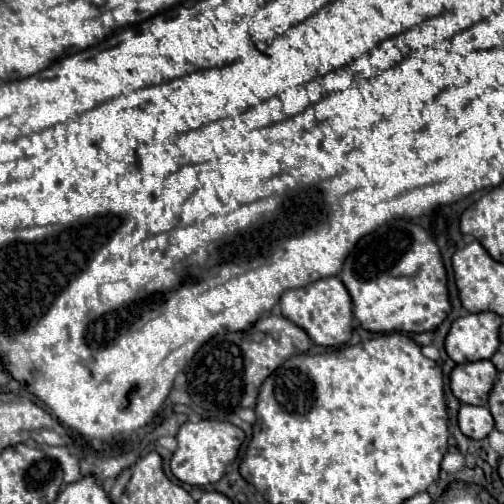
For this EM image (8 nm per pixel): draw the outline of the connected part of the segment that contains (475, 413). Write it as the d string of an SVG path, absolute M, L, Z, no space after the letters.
M462 404L458 412L458 426L464 436L472 440L482 440L494 428L494 418L486 406Z

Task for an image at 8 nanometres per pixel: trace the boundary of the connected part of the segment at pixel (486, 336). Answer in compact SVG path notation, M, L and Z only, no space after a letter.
M478 312L456 318L446 336L446 352L456 364L488 360L496 352L502 318L494 312Z

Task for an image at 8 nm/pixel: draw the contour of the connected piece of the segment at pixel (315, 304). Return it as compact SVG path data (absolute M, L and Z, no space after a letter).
M336 276L312 282L304 288L292 288L292 290L284 292L284 296L280 298L280 308L282 308L282 314L288 320L292 320L296 326L304 328L304 332L308 332L312 342L316 342L318 346L336 348L350 340L352 300L350 300L348 290Z

